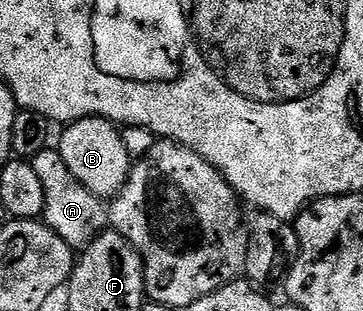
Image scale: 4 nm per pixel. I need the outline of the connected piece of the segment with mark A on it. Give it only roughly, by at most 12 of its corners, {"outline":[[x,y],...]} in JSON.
{"outline":[[59,148],[31,157],[45,192],[43,222],[67,245],[109,228],[101,198]]}

